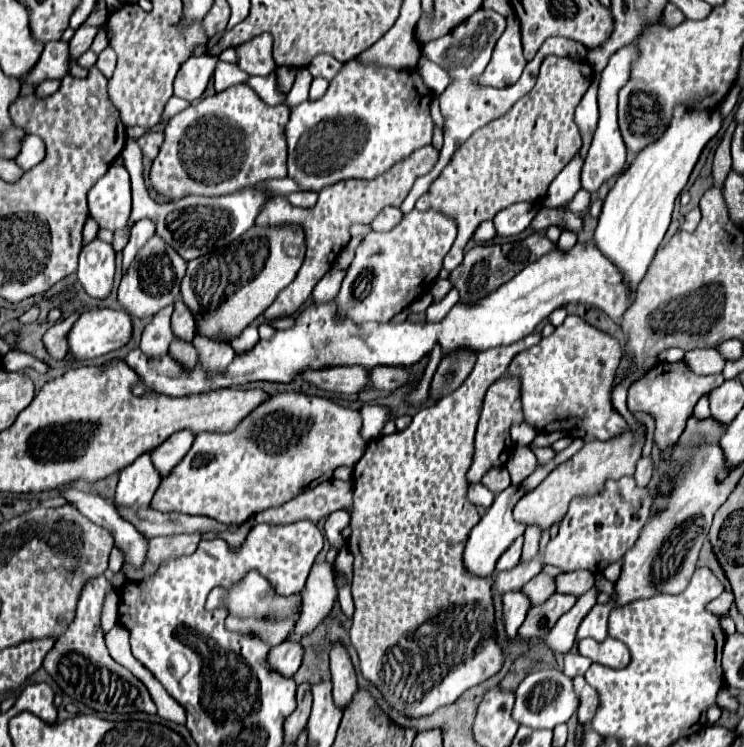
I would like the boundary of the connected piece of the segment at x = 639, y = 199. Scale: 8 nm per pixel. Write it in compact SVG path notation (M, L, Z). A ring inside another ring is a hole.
M676 106L668 130L656 142L640 150L634 162L618 176L616 184L608 192L594 234L594 242L596 246L600 246L602 254L606 254L612 262L616 262L616 266L620 266L624 282L628 282L632 290L644 278L670 226L674 202L686 186L700 152L704 150L708 140L718 134L720 128L720 112L704 112Z

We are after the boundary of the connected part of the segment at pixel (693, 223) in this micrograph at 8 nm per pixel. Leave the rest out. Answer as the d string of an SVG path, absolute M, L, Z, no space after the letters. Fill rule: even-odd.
M694 208L694 210L690 210L690 212L686 214L686 218L684 218L684 222L682 222L682 230L694 232L696 226L698 226L698 222L700 222L700 210Z

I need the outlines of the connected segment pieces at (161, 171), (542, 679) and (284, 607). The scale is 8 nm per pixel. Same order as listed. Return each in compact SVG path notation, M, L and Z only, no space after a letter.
M236 84L220 94L206 96L196 104L190 104L184 112L176 114L164 126L164 144L156 156L150 182L158 194L166 194L172 200L184 198L188 194L198 196L222 196L236 190L256 186L264 180L286 176L286 136L284 128L288 124L290 110L286 106L268 106L260 96L246 84Z
M548 668L548 670L538 670L532 672L522 680L522 684L516 690L516 704L512 710L512 716L516 722L530 726L530 728L548 728L552 730L556 724L564 724L570 720L570 716L578 710L580 698L574 692L572 680L564 676L562 670L558 668Z
M248 572L242 582L232 586L228 592L222 588L214 588L208 594L206 608L214 610L216 606L226 604L232 616L248 618L248 616L268 616L268 618L284 618L290 616L296 604L302 604L302 594L294 594L288 598L276 596L266 578L258 572Z

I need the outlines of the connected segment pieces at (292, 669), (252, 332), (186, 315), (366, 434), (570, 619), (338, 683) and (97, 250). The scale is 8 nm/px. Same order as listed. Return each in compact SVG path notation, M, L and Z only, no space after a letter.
M282 642L280 646L270 650L270 664L282 676L294 676L302 664L304 648L300 642Z
M248 326L248 328L244 328L244 332L240 336L230 340L230 346L236 350L236 354L242 354L242 352L250 350L256 342L258 342L258 330L256 330L256 326Z
M176 300L176 304L174 304L172 330L174 330L174 336L184 342L192 342L192 338L194 338L196 322L192 318L192 312L188 310L188 306L184 306L182 300Z
M366 404L360 412L362 412L362 418L364 418L362 438L368 440L368 442L380 438L380 430L388 422L390 412L386 408L382 408L382 406L376 406L376 404Z
M592 588L588 590L586 594L582 594L576 604L564 614L560 616L560 620L556 622L556 626L550 630L548 638L544 640L544 644L552 650L552 652L570 652L570 648L574 646L574 640L576 640L576 630L580 626L580 622L584 620L584 616L592 610L592 606L596 604L596 598L598 598L598 588Z
M340 640L332 644L330 670L332 670L332 684L334 684L334 702L340 708L346 708L354 692L358 690L358 686L356 686L356 672L352 660Z
M92 240L80 252L78 282L88 296L104 300L110 296L114 284L114 250L102 240Z

